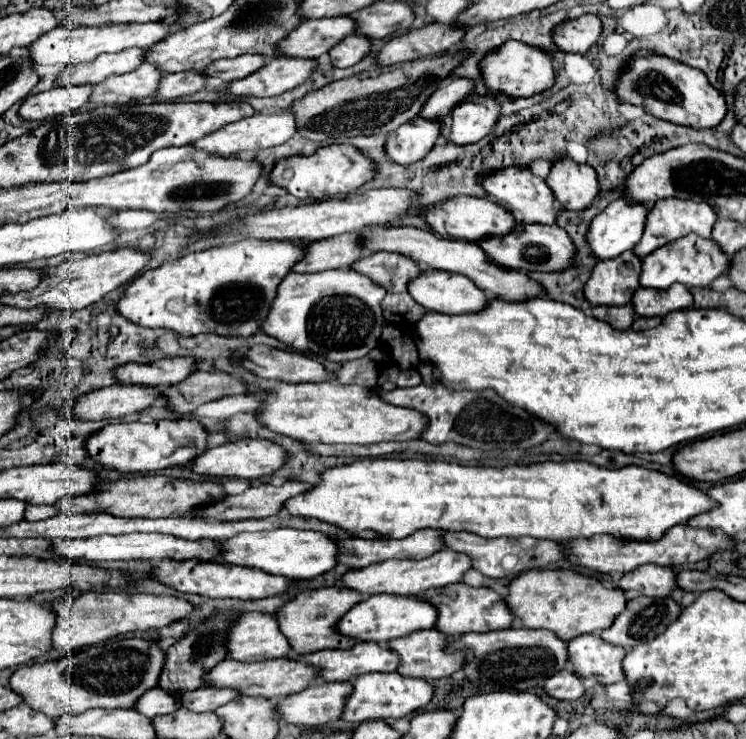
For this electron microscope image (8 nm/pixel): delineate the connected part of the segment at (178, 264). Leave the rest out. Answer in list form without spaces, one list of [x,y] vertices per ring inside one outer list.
[[[242,239],[216,245],[164,263],[138,275],[122,293],[116,309],[144,327],[162,327],[180,335],[218,333],[250,337],[270,311],[276,287],[290,267],[302,259],[302,245],[294,241]]]

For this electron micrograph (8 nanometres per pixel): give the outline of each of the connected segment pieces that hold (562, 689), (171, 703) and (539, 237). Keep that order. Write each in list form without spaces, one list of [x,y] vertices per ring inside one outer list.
[[[564,669],[564,671],[558,671],[556,675],[548,677],[546,679],[546,691],[548,695],[556,697],[556,699],[564,699],[564,701],[574,701],[574,699],[580,699],[584,695],[584,679],[582,677],[576,677],[576,673]]]
[[[150,689],[146,691],[138,701],[136,709],[146,715],[146,717],[158,717],[158,715],[168,715],[180,707],[180,697],[178,693],[164,693],[164,689]]]
[[[518,223],[510,233],[498,235],[498,237],[486,237],[478,241],[478,245],[484,249],[484,253],[500,267],[516,269],[516,271],[562,271],[570,265],[574,257],[574,245],[568,237],[568,233],[558,225],[542,225],[542,223]]]

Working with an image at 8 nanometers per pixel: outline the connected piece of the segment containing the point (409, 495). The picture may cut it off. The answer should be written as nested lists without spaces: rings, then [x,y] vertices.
[[[364,459],[364,461],[354,461],[348,465],[336,465],[326,469],[324,473],[320,473],[320,481],[310,489],[304,491],[292,499],[288,499],[284,503],[284,509],[288,511],[288,515],[294,517],[308,517],[308,519],[318,519],[324,523],[332,523],[340,529],[346,529],[352,537],[364,537],[364,539],[376,539],[376,537],[392,537],[392,539],[404,539],[420,529],[442,529],[442,531],[470,531],[476,533],[480,537],[524,537],[530,535],[534,539],[552,539],[552,541],[570,541],[570,539],[578,539],[578,537],[594,537],[594,535],[602,535],[602,533],[610,533],[614,537],[622,537],[622,539],[660,539],[670,527],[686,523],[688,519],[706,513],[710,509],[716,509],[716,501],[710,499],[704,491],[700,491],[694,485],[688,485],[680,479],[676,479],[674,475],[666,475],[660,471],[650,471],[644,467],[636,467],[636,465],[628,465],[622,469],[606,469],[606,467],[596,467],[588,461],[544,461],[544,463],[536,463],[536,465],[508,465],[508,467],[466,467],[466,465],[458,465],[454,461],[438,461],[438,459]]]

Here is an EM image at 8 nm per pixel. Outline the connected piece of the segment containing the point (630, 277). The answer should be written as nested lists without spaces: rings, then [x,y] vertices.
[[[626,251],[610,261],[598,261],[590,279],[584,285],[584,297],[592,307],[628,305],[632,293],[640,285],[640,271],[640,259],[632,251]]]

